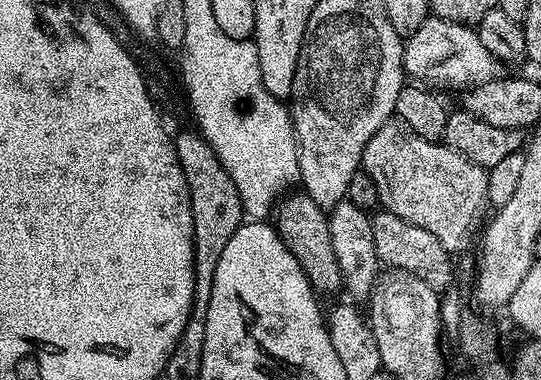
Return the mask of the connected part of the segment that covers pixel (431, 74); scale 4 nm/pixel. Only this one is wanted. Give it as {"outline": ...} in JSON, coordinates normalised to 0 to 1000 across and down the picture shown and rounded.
{"outline":[[[799,42],[784,53],[780,68],[773,68],[773,79],[765,79],[760,95],[747,105],[747,187],[763,213],[784,226],[815,221],[821,232],[863,237],[878,221],[896,221],[908,211],[926,208],[924,179],[928,179],[926,161],[917,158],[913,142],[898,132],[898,121],[891,121],[891,100],[878,71],[819,53],[813,42]]]}

